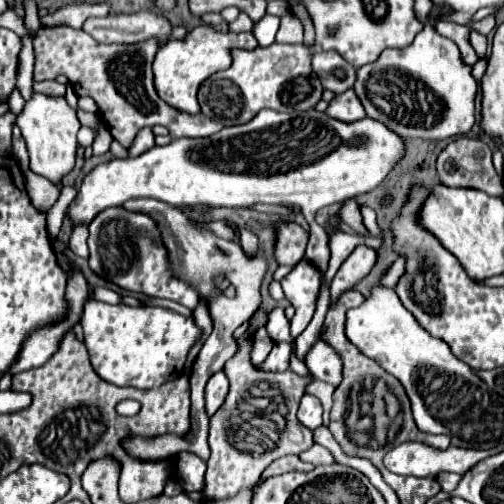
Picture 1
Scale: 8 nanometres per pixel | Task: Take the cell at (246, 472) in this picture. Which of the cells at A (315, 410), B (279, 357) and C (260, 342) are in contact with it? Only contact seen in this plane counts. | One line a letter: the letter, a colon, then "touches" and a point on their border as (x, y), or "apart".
A: touches (297, 416)
B: touches (268, 371)
C: touches (252, 346)

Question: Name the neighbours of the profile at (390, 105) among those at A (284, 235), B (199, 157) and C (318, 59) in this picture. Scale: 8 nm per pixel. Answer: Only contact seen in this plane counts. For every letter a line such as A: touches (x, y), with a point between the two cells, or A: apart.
A: apart
B: touches (384, 124)
C: touches (356, 78)

